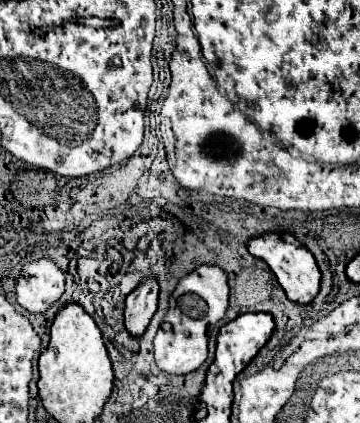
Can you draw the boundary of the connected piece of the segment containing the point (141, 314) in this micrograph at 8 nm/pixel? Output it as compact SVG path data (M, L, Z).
M149 278L147 282L139 284L129 296L127 296L127 304L125 304L125 328L129 330L131 336L141 336L155 310L157 310L157 294L159 294L159 286L153 278Z

